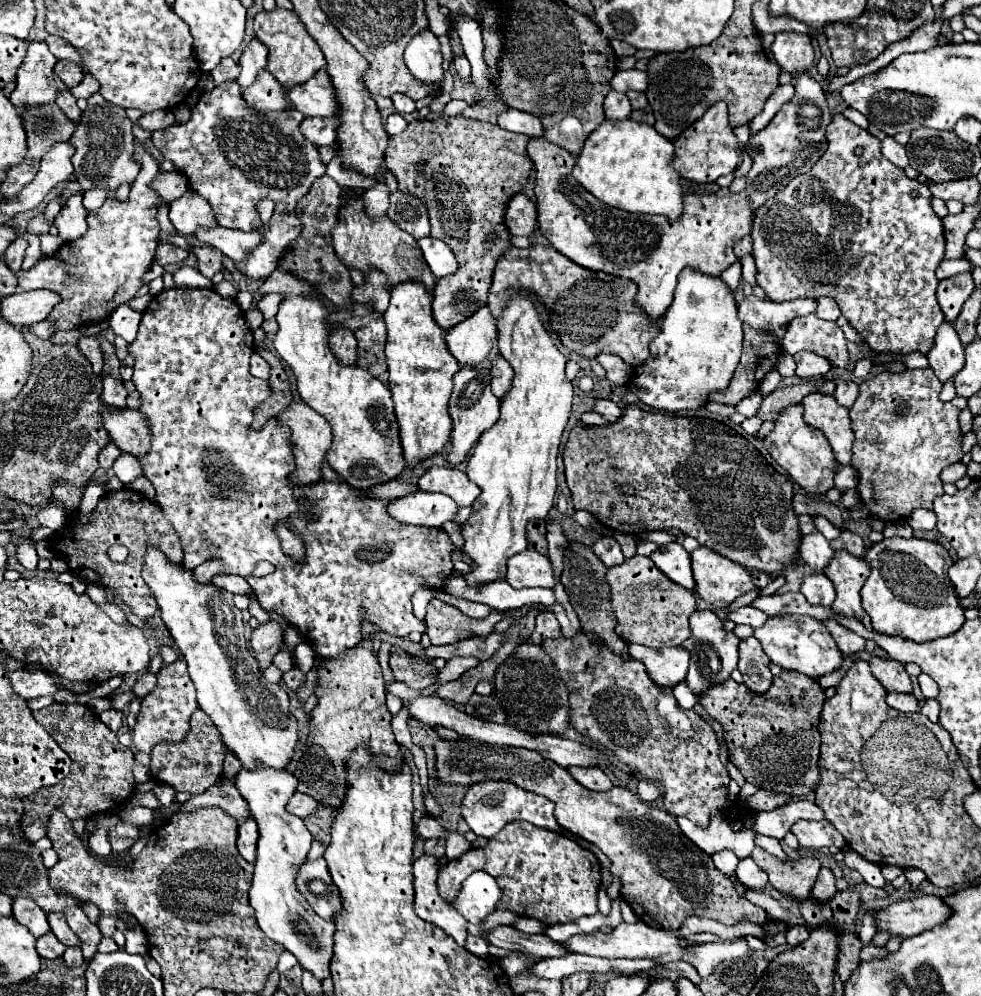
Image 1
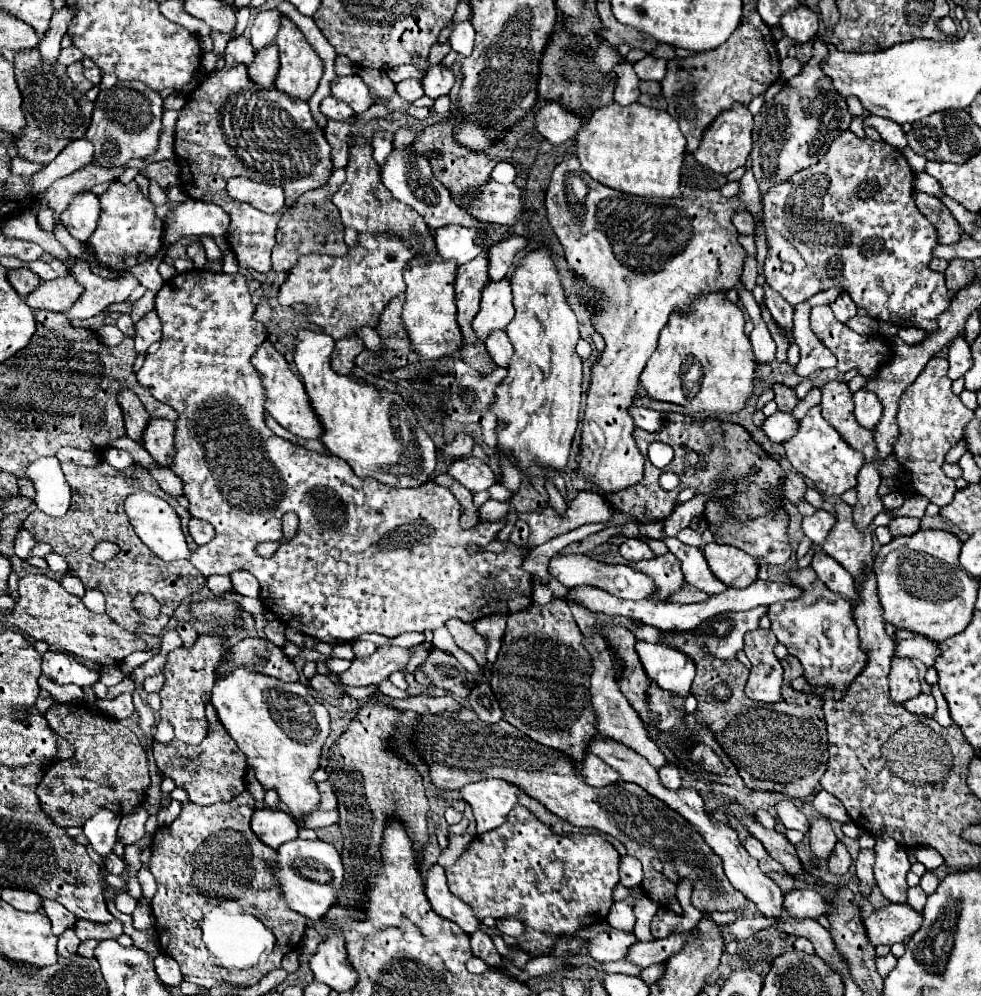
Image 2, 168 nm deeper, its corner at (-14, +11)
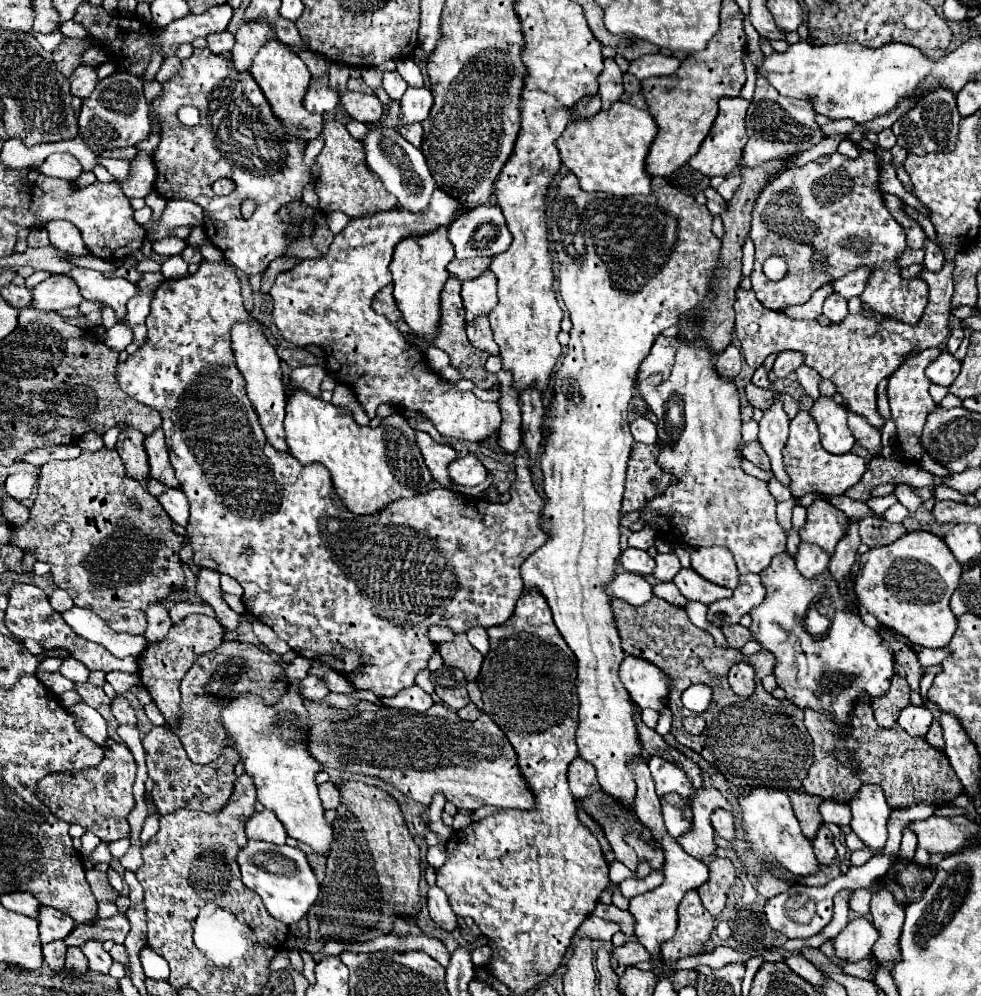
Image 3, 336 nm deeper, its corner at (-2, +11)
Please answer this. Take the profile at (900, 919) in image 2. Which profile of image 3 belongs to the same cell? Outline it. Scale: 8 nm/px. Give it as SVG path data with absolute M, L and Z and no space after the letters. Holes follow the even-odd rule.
M858 916L832 942L834 942L836 954L842 960L856 962L872 954L872 948L878 936L880 932L878 928L874 928L872 920L868 920L866 916Z

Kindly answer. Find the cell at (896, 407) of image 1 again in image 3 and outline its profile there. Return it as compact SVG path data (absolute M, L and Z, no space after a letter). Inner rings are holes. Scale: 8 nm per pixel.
M928 348L918 352L916 356L908 358L892 376L888 382L888 402L890 402L890 410L892 410L892 418L896 424L896 442L894 442L894 450L898 450L898 454L906 460L906 462L914 462L918 460L918 456L922 456L926 450L922 448L922 442L918 440L918 436L922 436L922 428L926 422L926 416L930 412L934 412L934 408L938 408L938 404L932 400L928 388L932 386L932 382L928 380L928 376L924 374L926 366L930 362L934 362L940 354L940 348Z

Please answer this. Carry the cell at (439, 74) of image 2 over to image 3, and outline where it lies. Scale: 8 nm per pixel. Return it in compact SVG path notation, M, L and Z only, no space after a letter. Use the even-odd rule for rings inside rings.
M428 86L422 88L408 88L404 98L400 100L400 110L402 110L402 122L412 124L412 122L424 122L430 108L434 104L434 94L430 92Z

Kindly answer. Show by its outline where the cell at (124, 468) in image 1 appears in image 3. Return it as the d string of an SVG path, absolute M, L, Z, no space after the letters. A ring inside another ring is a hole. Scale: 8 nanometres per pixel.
M166 488L158 496L158 502L166 508L166 512L172 516L174 522L186 526L186 522L188 522L188 500L180 488Z

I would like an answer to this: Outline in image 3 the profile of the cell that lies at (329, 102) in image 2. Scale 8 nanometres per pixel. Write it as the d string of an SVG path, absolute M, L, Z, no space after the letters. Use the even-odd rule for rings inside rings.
M328 78L312 80L310 88L304 96L304 108L322 116L332 114L332 110L338 106L338 94L328 86Z

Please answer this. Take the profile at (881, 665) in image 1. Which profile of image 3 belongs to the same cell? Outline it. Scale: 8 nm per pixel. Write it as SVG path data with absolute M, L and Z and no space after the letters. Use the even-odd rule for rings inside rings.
M894 674L888 692L872 700L874 718L882 728L890 728L892 724L896 724L900 710L906 708L908 704L910 704L910 686L902 674Z

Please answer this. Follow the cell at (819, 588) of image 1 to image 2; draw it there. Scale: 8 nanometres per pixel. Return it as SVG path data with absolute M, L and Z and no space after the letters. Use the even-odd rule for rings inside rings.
M816 552L814 558L812 558L812 568L816 570L818 578L824 582L824 586L828 590L844 594L852 602L852 606L858 604L858 594L856 594L856 588L854 588L854 578L832 556L826 556L824 552Z

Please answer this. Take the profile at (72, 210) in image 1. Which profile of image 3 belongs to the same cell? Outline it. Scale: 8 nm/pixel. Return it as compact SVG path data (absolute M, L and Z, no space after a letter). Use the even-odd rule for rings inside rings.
M50 220L46 224L46 230L48 230L52 246L66 250L70 254L76 254L76 256L88 254L86 246L82 242L82 236L80 236L78 228L74 228L74 224L70 224L66 220Z

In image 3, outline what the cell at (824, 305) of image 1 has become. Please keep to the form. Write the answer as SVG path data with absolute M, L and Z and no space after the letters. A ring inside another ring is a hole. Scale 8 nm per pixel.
M830 294L824 302L824 316L830 318L832 322L840 322L842 318L848 316L846 300L842 300L838 294Z

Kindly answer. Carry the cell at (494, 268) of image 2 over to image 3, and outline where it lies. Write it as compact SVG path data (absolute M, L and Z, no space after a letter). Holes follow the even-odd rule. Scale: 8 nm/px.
M478 256L478 258L474 258L474 260L452 260L452 262L448 264L448 272L450 272L452 276L458 276L460 280L474 280L474 278L478 278L482 272L490 270L492 260L494 260L492 256L490 256L490 260L486 260L484 256Z

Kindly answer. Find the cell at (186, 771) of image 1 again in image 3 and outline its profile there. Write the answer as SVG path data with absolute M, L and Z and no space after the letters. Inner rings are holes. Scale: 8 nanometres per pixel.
M168 726L152 728L142 740L142 744L146 750L148 776L156 782L152 790L152 798L160 814L168 814L176 808L202 810L212 814L212 812L218 812L218 808L224 808L236 780L234 768L238 762L238 756L232 750L224 749L222 756L210 764L194 764L186 756L186 750L182 748L182 742L178 740L178 736Z

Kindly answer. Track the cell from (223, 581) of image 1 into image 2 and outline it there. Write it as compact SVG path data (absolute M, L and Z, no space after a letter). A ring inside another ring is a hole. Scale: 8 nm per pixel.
M232 572L230 578L232 578L232 586L238 594L258 598L258 594L260 594L258 580L254 580L254 576L250 576L250 572Z

